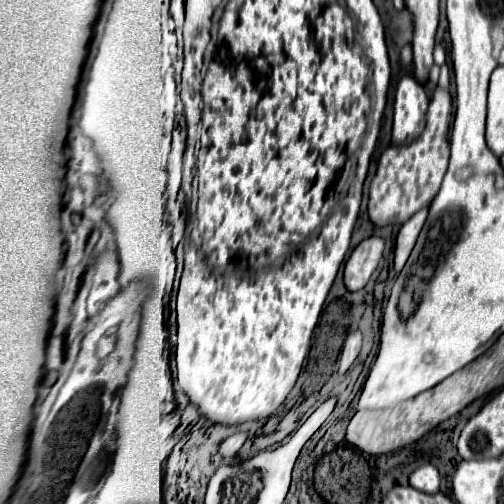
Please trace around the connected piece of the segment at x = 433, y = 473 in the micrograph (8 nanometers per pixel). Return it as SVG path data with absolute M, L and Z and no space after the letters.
M423 465L409 475L409 485L423 493L439 491L439 471L433 465Z

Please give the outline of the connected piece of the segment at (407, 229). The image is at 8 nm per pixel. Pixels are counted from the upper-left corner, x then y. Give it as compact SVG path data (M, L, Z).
M423 207L421 211L417 211L399 231L397 235L397 243L395 243L395 271L399 273L405 265L405 261L409 259L411 251L413 251L413 245L425 225L425 217L429 215L429 207Z

